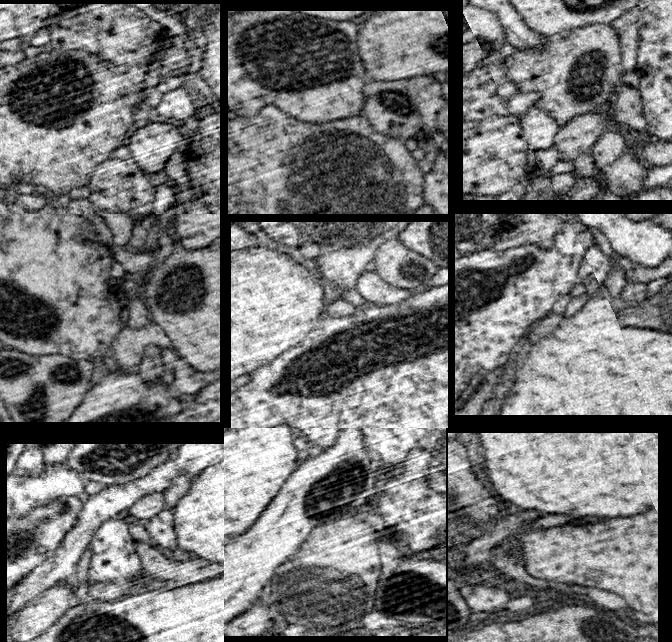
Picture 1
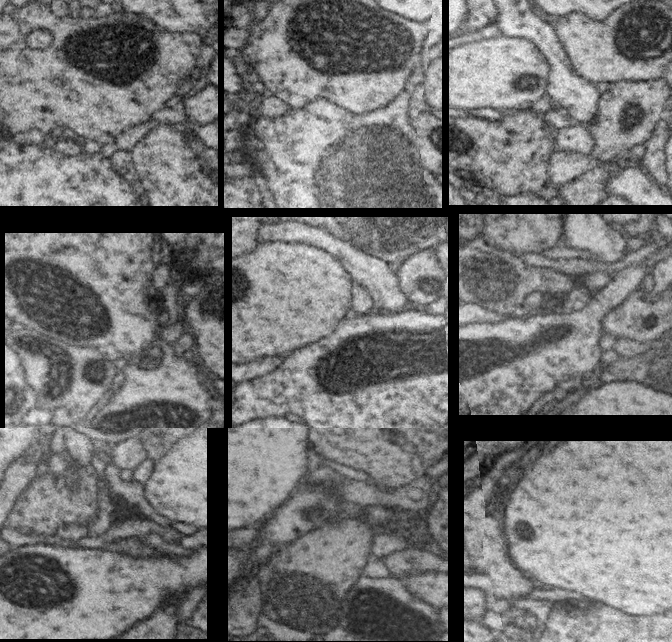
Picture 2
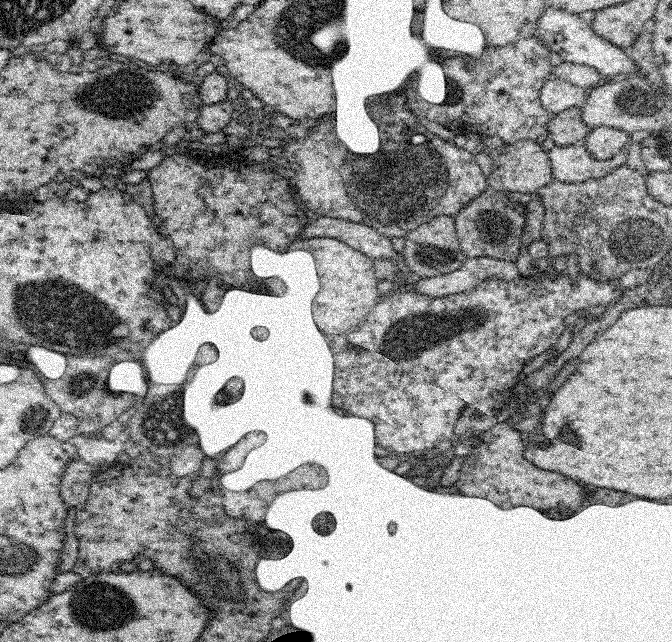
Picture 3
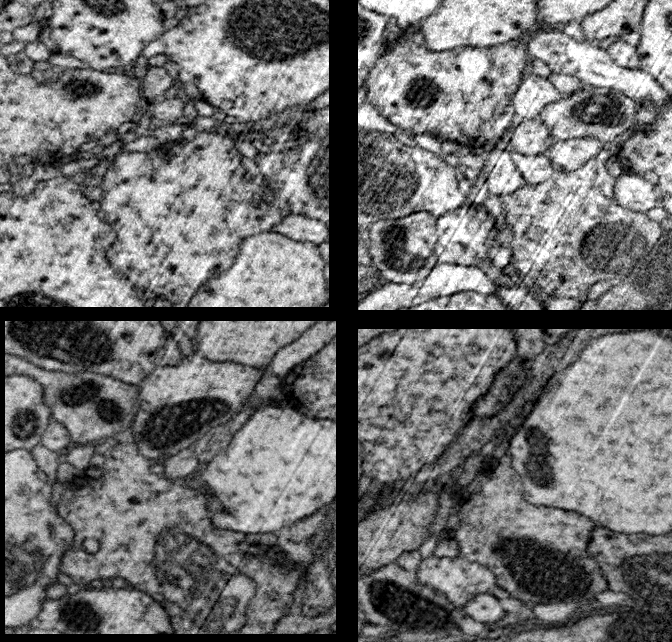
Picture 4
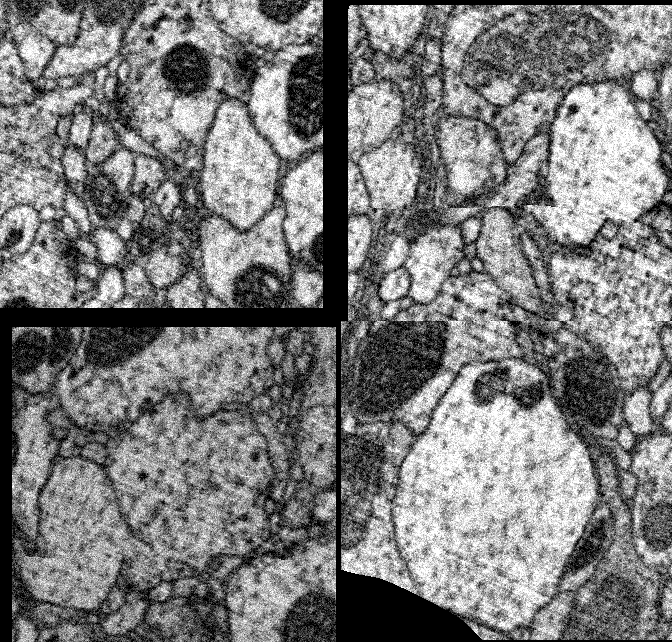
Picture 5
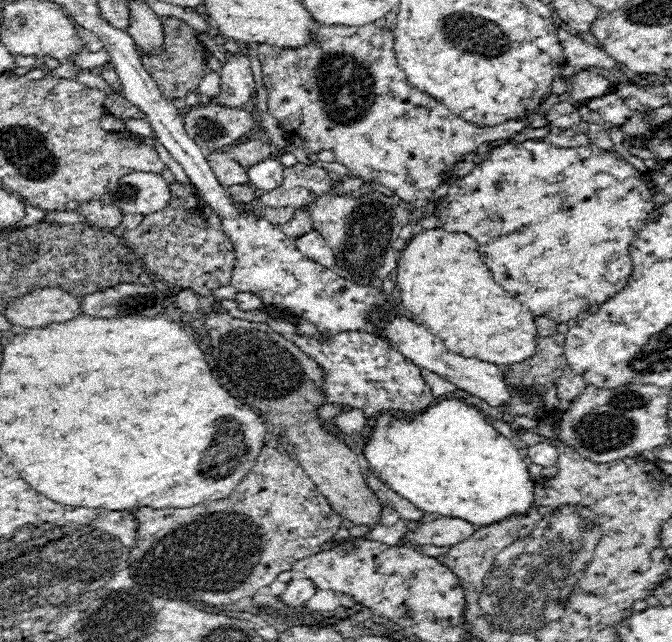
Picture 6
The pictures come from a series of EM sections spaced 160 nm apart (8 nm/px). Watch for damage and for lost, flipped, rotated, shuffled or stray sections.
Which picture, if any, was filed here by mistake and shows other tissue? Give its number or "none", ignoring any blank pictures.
none

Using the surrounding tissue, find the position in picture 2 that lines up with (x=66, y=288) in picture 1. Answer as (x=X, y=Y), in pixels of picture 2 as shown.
(x=101, y=283)

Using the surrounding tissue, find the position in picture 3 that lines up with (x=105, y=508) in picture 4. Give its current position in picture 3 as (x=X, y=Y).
(x=123, y=494)

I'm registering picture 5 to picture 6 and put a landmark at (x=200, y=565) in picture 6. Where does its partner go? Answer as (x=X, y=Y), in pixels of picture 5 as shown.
(x=385, y=368)

